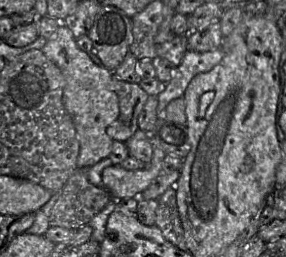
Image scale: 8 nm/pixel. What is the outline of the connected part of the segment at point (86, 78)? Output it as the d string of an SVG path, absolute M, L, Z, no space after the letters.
M60 23L41 50L59 67L65 78L63 105L73 120L79 141L77 168L89 168L109 157L112 150L113 139L107 130L119 115L118 96L111 85L112 72L96 65L90 56L81 50L72 31L63 23Z

